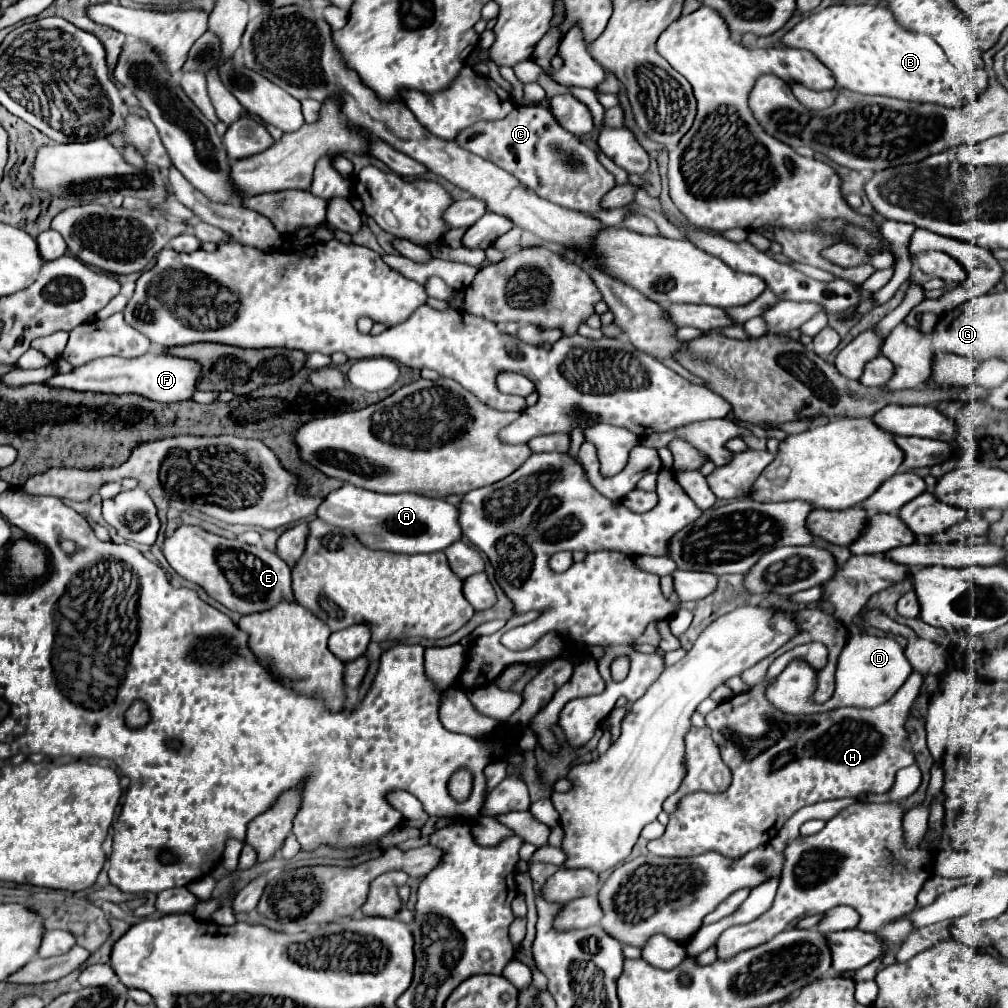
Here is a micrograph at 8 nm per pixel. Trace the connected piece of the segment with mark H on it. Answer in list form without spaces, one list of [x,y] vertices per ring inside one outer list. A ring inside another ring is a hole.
[[[912,672],[905,684],[887,704],[877,708],[837,708],[823,714],[791,716],[775,710],[763,696],[767,682],[753,686],[749,692],[737,694],[723,702],[719,708],[705,716],[711,736],[721,750],[723,762],[733,772],[731,786],[725,794],[698,791],[681,798],[677,810],[671,812],[667,830],[661,838],[649,842],[649,852],[655,856],[697,856],[703,852],[721,852],[723,856],[739,858],[749,850],[771,838],[771,832],[779,830],[799,808],[835,798],[855,798],[861,792],[883,794],[893,786],[895,772],[905,768],[913,760],[913,752],[903,746],[907,740],[905,722],[909,710],[919,696],[923,675]]]

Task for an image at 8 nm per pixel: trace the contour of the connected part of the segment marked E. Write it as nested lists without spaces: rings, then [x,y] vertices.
[[[179,526],[173,536],[165,538],[163,554],[179,576],[199,584],[213,600],[233,612],[251,614],[273,608],[279,600],[293,600],[291,568],[279,554],[267,548],[249,546],[239,538],[223,538],[201,526]]]

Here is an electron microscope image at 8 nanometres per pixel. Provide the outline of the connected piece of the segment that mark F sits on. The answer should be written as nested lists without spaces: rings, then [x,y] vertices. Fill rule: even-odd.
[[[147,352],[137,358],[97,358],[83,368],[69,374],[55,376],[49,380],[51,386],[65,386],[71,390],[91,390],[91,392],[111,392],[111,394],[139,394],[155,402],[181,402],[191,400],[195,384],[201,378],[201,366],[195,360],[179,358],[167,352]]]

